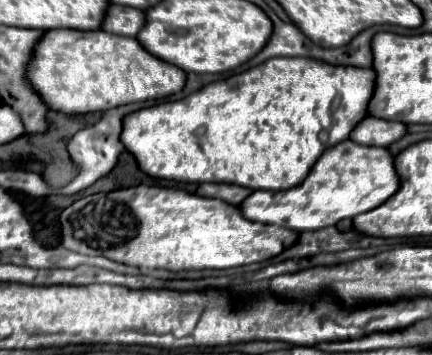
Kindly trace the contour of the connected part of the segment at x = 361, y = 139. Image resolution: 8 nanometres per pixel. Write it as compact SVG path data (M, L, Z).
M367 116L353 128L349 140L365 146L389 146L405 134L405 128L407 126L401 126L401 122L389 122Z

